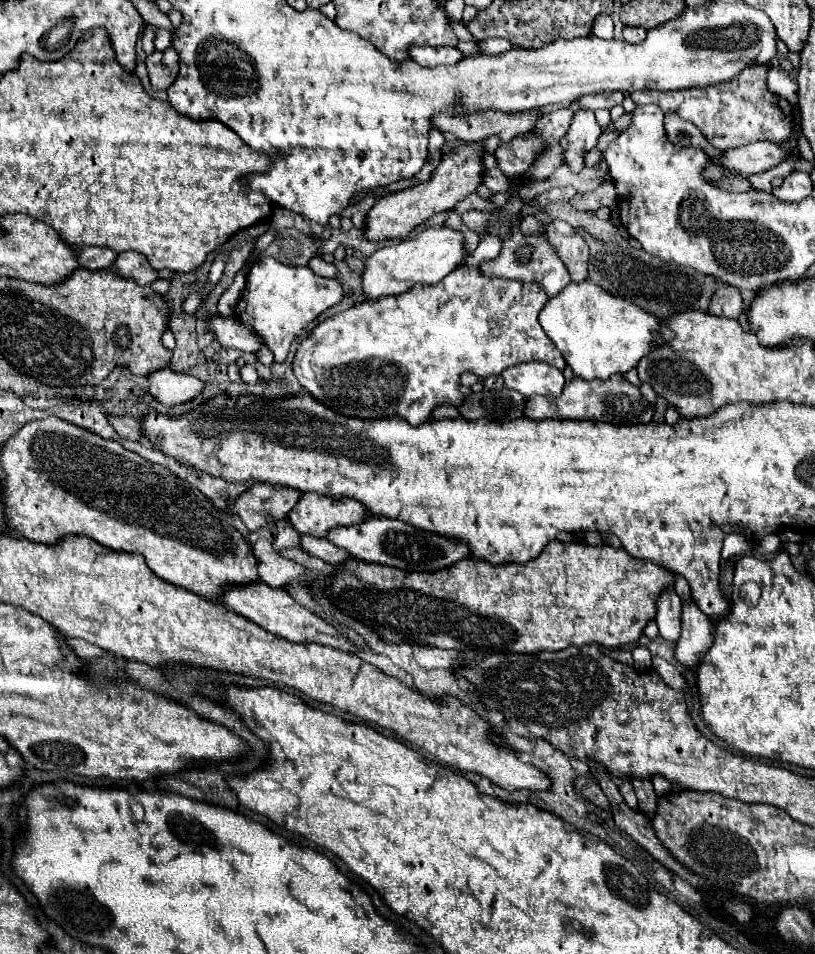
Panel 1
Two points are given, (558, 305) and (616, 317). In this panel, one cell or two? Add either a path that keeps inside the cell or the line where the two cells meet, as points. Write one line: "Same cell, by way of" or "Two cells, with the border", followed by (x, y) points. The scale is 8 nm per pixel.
Same cell, by way of (566, 333), (597, 331)

